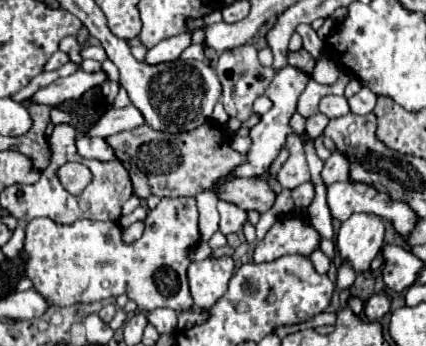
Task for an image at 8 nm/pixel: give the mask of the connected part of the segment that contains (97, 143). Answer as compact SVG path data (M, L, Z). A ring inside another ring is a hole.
M77 137L77 153L85 159L115 161L115 151L111 151L111 145L101 137Z

